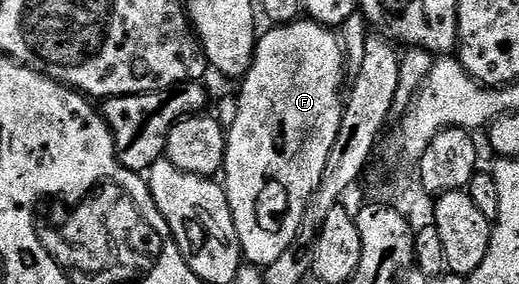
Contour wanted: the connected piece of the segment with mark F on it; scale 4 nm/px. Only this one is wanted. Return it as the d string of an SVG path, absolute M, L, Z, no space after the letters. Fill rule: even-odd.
M298 20L274 25L260 35L257 46L253 49L253 63L249 65L249 71L240 79L241 95L237 98L237 115L233 123L228 123L227 137L225 139L225 169L223 171L223 185L225 195L229 201L229 207L235 220L235 232L239 236L239 244L244 261L250 266L264 268L275 264L279 255L295 240L295 232L299 232L299 220L303 220L303 212L309 203L309 197L313 195L313 189L319 184L323 176L323 168L327 168L327 152L331 152L331 144L335 144L335 132L339 132L339 120L343 109L343 86L341 90L341 46L332 29L321 26L312 20Z

